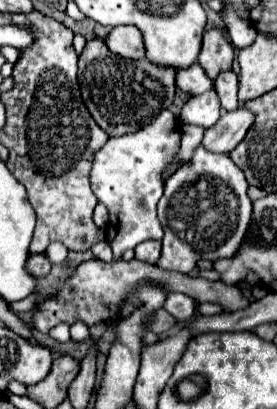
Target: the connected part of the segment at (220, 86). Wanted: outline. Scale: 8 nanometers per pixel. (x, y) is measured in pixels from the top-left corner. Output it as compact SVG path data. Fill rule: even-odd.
M227 70L227 72L221 72L215 80L215 90L219 94L219 102L221 102L221 108L223 110L235 110L239 106L237 102L237 74L233 70Z

